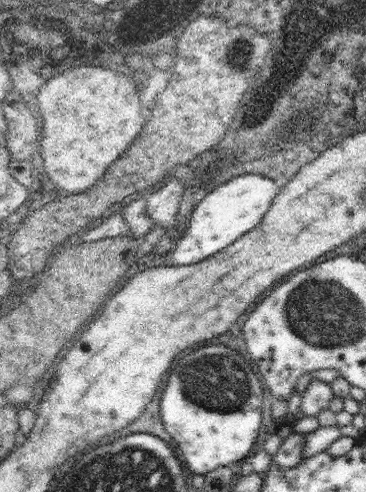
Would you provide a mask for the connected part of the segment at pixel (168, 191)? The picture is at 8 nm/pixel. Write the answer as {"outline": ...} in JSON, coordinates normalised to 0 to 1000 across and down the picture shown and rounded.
{"outline":[[[470,358],[440,376],[429,388],[418,390],[402,404],[402,433],[421,457],[459,465],[473,459],[503,380],[486,362]]]}

